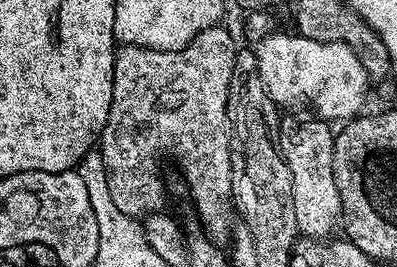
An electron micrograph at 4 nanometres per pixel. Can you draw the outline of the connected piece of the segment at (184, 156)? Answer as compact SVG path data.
M224 26L207 28L189 42L181 50L153 50L152 48L142 48L136 44L124 44L115 53L115 65L113 66L113 98L109 106L109 118L103 127L103 133L99 136L97 150L103 155L105 162L105 178L109 178L109 191L113 197L113 203L123 211L136 218L152 216L155 212L164 211L167 204L167 188L163 185L163 156L172 156L179 163L179 168L183 171L183 180L191 187L191 196L195 199L195 212L199 215L202 231L207 233L207 237L220 246L226 245L230 241L233 231L233 216L229 209L233 204L231 194L231 130L227 126L227 99L229 98L229 78L233 74L233 62L237 51L237 43L231 37L231 32Z

